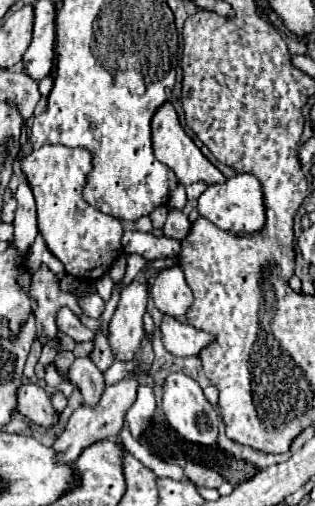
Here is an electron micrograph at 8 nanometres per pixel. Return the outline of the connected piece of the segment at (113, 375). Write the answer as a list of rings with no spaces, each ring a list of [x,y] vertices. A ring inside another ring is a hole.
[[[114,360],[114,364],[104,372],[106,386],[118,384],[120,382],[120,372],[132,372],[132,370],[134,370],[132,362],[118,362],[118,360]]]

